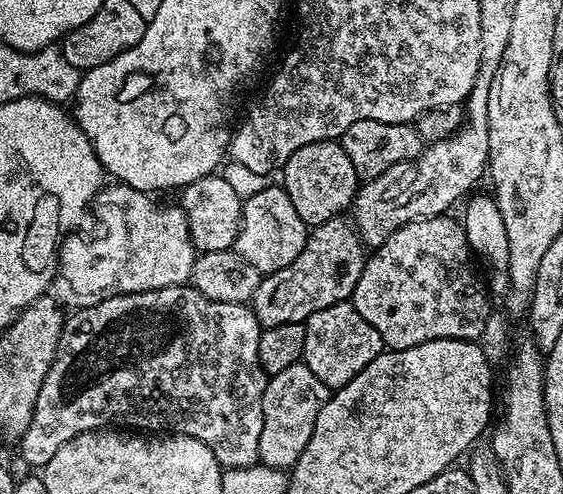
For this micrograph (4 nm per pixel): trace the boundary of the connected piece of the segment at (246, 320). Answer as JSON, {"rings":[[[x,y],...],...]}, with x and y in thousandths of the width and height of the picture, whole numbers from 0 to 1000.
{"rings":[[[341,579],[234,591],[224,599],[199,599],[169,619],[135,626],[117,646],[115,666],[101,702],[101,727],[94,731],[94,749],[76,769],[69,806],[59,824],[55,854],[44,877],[37,881],[36,929],[46,931],[60,949],[73,951],[83,935],[91,935],[98,911],[105,911],[105,903],[112,903],[126,887],[144,883],[151,874],[171,874],[192,868],[195,862],[213,862],[222,870],[256,870],[265,879],[313,879],[346,887],[378,913],[382,927],[400,951],[449,945],[458,937],[460,879],[467,879],[467,798],[474,767],[460,733],[460,684],[465,670],[464,654],[453,644],[448,621],[410,611],[382,611],[353,595],[353,587]]]}

